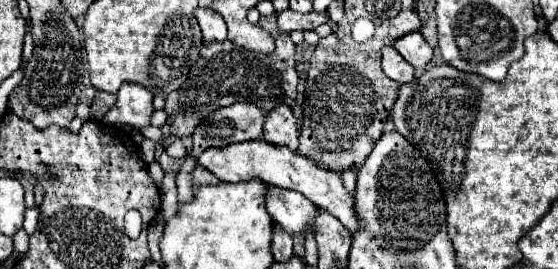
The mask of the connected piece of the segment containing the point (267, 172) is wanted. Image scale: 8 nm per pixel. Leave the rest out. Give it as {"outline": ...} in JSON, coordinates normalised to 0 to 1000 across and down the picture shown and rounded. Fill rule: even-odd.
{"outline":[[[457,517],[457,524],[418,532],[410,546],[375,546],[353,584],[353,599],[396,673],[425,680],[425,673],[443,673],[443,665],[464,658],[475,680],[486,680],[493,695],[529,703],[529,710],[543,717],[550,740],[557,740],[568,770],[600,799],[625,859],[636,859],[636,844],[640,844],[636,777],[633,777],[633,725],[618,710],[611,658],[597,636],[568,621],[550,584],[525,569],[518,546],[489,546],[489,532]]]}

